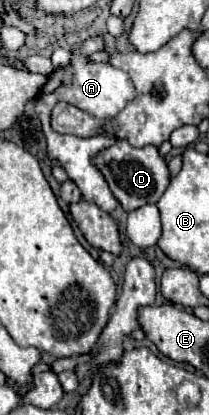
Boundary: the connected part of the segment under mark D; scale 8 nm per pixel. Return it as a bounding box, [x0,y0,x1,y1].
[95,139,171,213]

